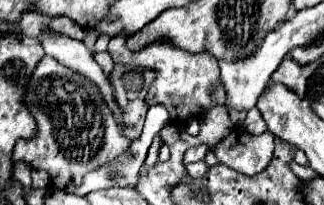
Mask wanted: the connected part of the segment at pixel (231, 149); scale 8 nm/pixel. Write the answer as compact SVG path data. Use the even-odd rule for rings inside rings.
M269 131L259 136L247 132L229 136L213 146L213 154L219 162L249 176L259 174L269 164L273 151L274 135Z

